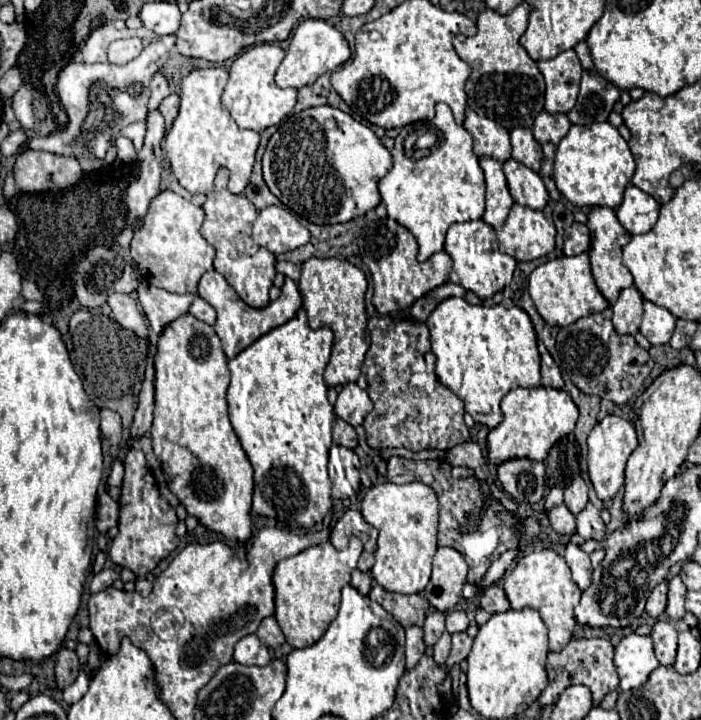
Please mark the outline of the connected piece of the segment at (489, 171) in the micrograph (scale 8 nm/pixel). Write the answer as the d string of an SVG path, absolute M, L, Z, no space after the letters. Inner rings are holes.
M481 159L481 169L485 173L487 183L487 207L483 213L483 221L491 227L501 227L513 207L513 199L507 189L507 181L503 175L503 165L495 159Z

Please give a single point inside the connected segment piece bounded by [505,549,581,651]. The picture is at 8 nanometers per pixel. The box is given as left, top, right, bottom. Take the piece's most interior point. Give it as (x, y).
(541, 580)

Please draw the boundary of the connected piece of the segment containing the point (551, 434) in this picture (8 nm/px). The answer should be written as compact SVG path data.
M551 387L511 389L501 401L501 413L503 413L501 425L491 429L487 435L487 457L493 465L501 465L517 457L543 461L553 443L575 429L579 417L579 411L571 401L569 393Z

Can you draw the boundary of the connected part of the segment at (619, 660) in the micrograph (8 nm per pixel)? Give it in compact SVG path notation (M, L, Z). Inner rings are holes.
M629 633L619 641L615 647L613 663L621 679L621 691L641 687L647 681L649 673L659 667L659 661L653 653L653 641L637 633Z

